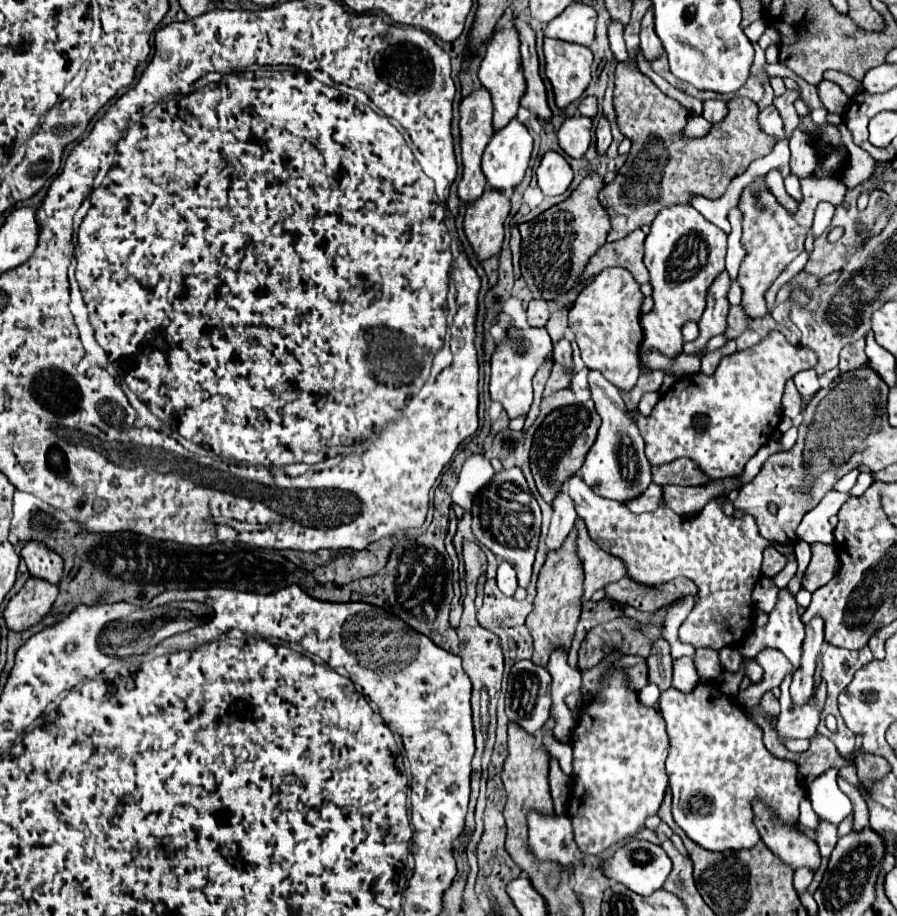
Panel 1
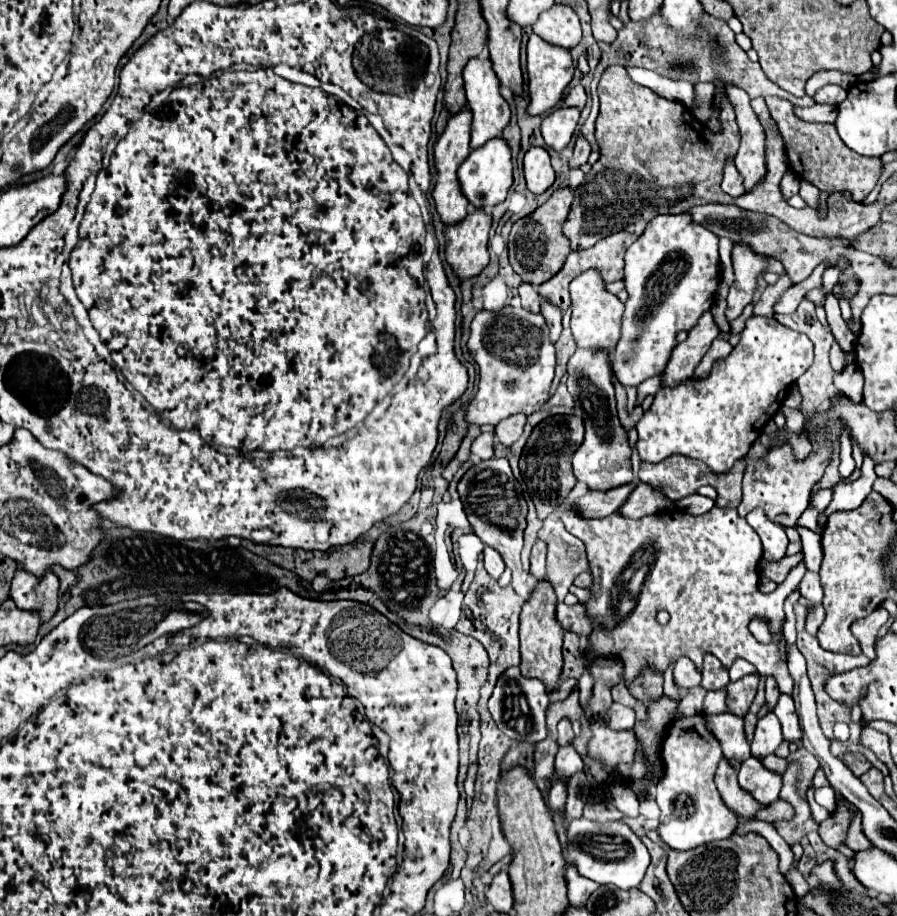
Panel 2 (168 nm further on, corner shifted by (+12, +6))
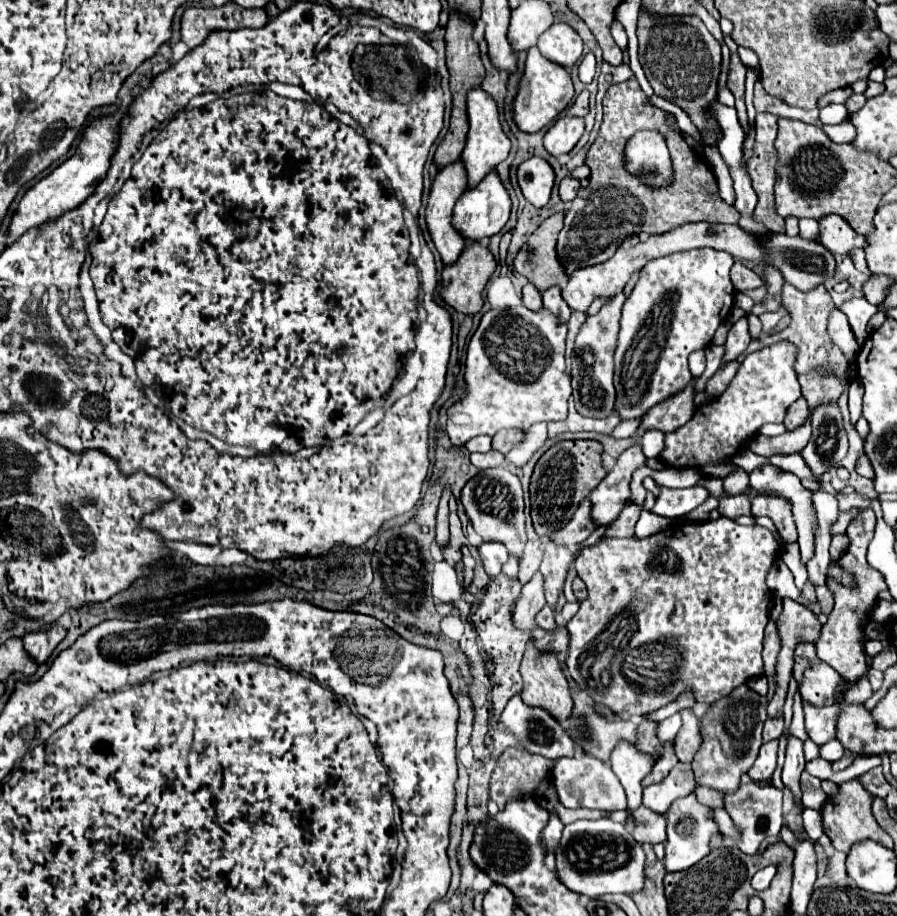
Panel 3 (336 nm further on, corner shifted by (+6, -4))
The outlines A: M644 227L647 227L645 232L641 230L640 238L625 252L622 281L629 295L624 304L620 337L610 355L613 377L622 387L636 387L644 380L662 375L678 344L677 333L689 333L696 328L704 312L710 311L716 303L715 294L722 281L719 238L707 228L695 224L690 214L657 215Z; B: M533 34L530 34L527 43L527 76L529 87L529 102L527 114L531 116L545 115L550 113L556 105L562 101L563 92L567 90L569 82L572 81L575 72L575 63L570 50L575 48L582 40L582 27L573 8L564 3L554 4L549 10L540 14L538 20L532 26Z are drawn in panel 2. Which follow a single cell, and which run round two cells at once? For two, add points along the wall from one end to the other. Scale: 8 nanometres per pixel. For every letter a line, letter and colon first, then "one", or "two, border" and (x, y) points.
A: one
B: two, border (533, 33), (554, 45), (569, 50)

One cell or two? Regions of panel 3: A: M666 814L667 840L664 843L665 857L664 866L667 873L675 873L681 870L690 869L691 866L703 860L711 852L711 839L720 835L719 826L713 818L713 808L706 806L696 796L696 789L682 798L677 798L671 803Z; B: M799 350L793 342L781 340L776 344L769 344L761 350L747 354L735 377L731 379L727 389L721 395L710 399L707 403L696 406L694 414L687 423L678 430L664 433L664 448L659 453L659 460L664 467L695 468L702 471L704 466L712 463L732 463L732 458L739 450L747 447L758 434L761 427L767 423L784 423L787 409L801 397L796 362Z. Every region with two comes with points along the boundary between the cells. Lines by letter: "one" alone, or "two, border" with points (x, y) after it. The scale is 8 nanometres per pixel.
A: one
B: one

